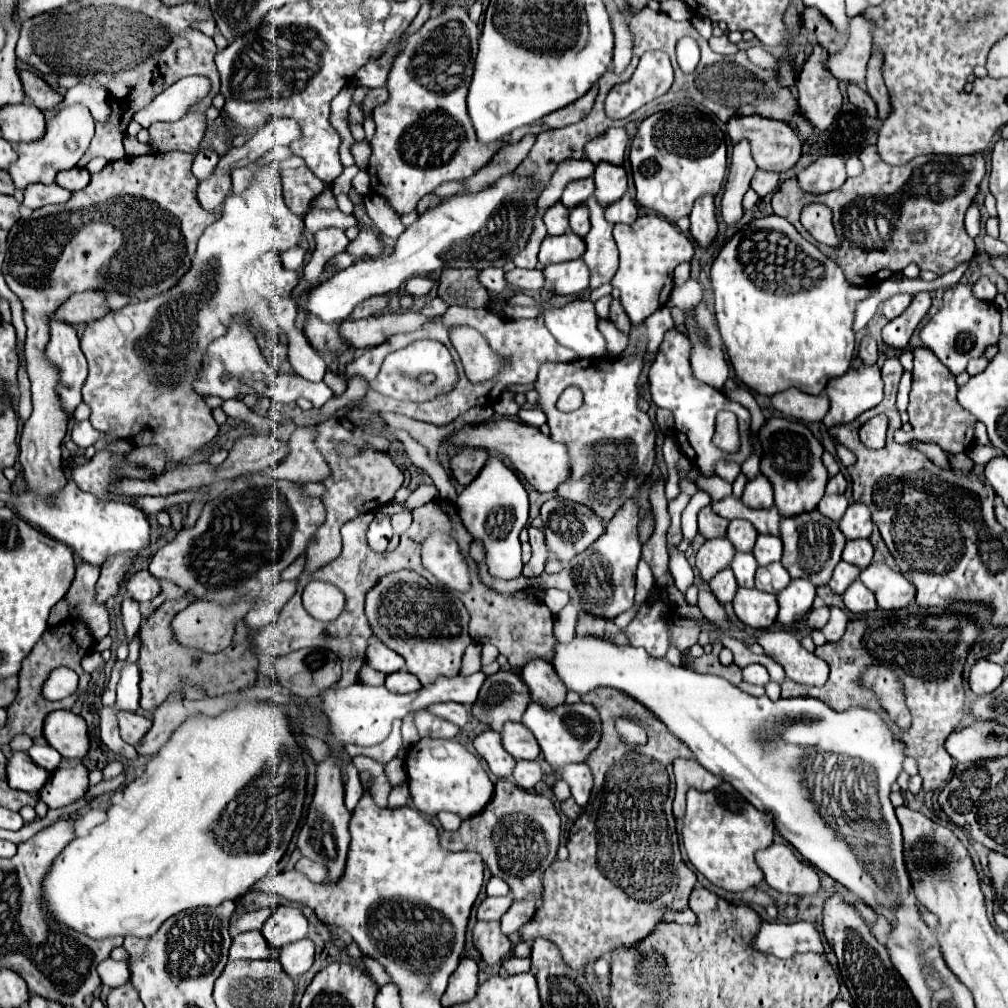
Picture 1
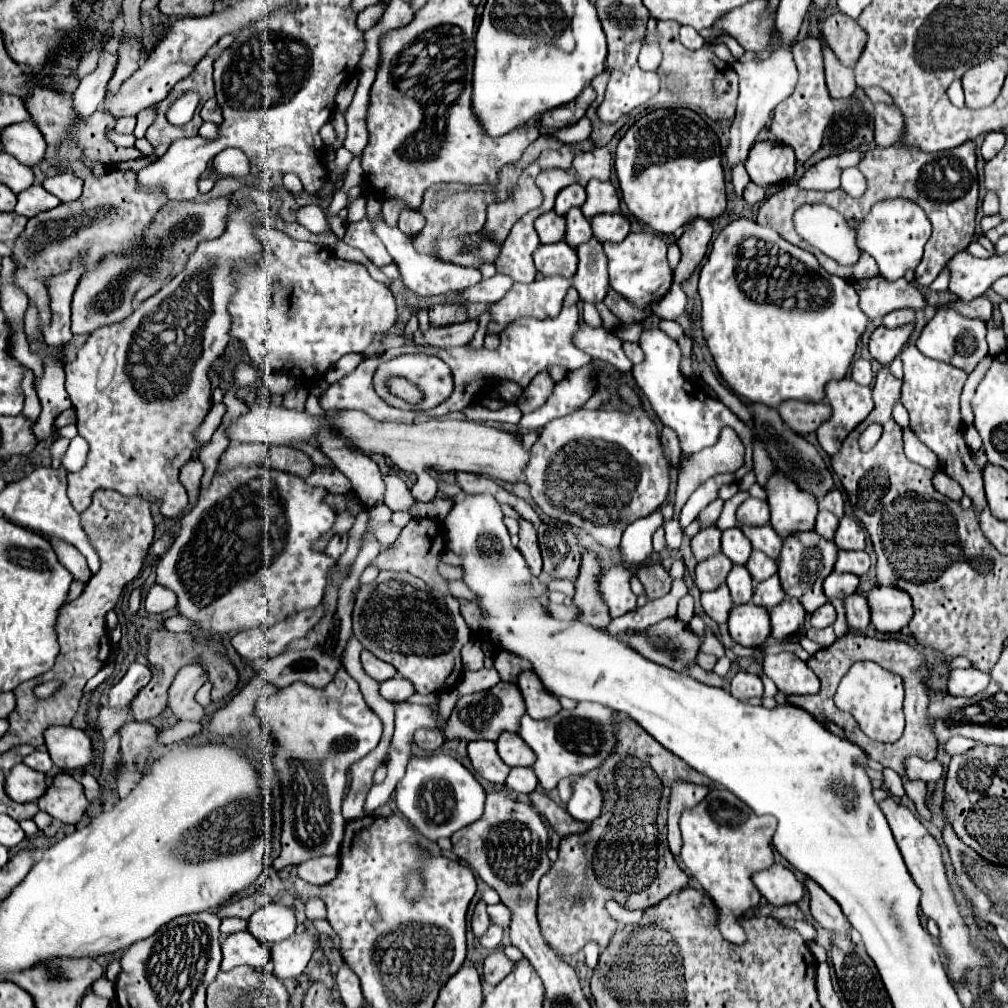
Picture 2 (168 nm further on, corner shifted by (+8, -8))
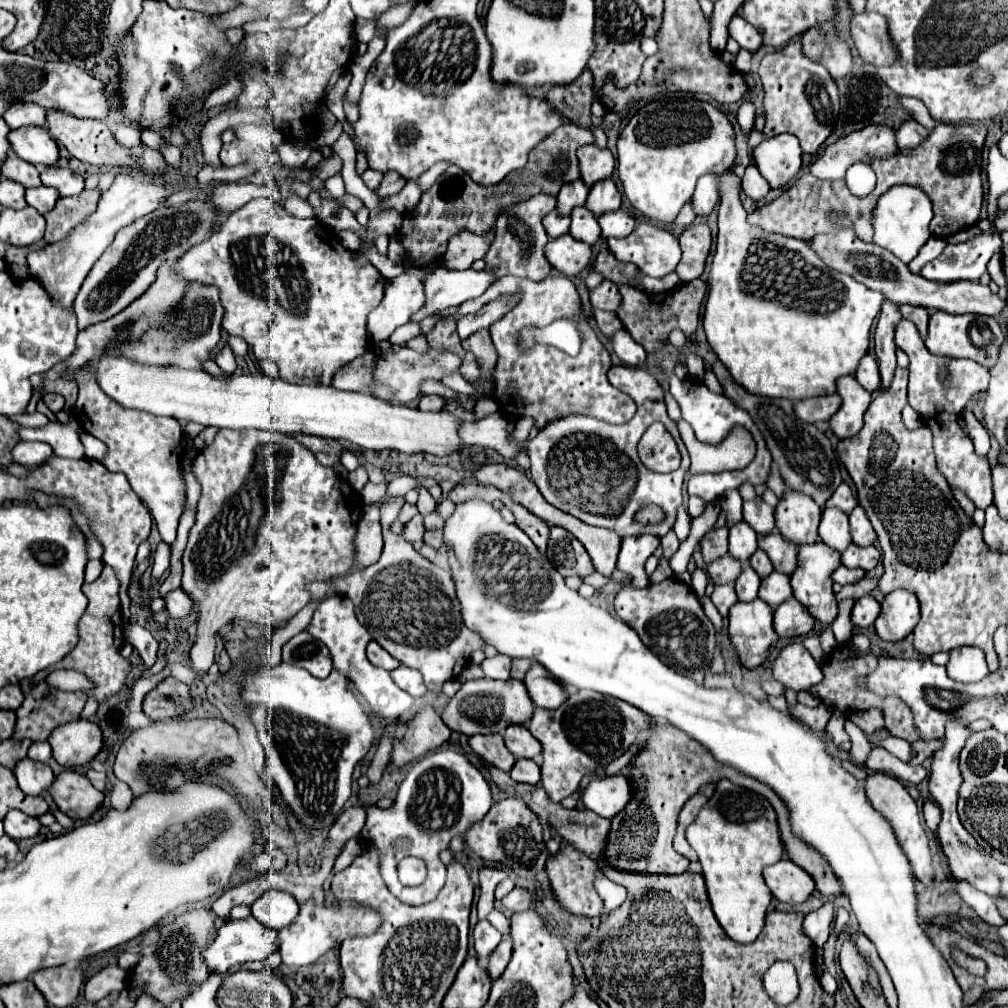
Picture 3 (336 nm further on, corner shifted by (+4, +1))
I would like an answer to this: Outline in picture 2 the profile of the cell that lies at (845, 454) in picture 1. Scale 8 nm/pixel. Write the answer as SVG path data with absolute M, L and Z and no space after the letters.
M853 379L831 381L827 387L827 401L833 407L833 417L817 429L821 447L835 455L841 449L843 439L873 411L871 389L857 385Z

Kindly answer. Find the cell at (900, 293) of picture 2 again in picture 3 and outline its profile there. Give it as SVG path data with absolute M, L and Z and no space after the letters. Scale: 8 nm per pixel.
M847 220L847 224L837 226L837 232L817 234L815 240L811 242L811 248L821 256L821 260L829 268L853 276L857 282L865 284L869 290L881 292L885 300L895 302L895 304L935 308L935 310L943 310L949 314L973 312L973 314L983 314L983 316L997 316L1005 308L1005 302L997 294L993 294L989 290L989 286L983 286L979 282L941 284L941 282L925 280L919 274L913 274L907 264L903 264L897 256L893 256L885 248L859 240L857 234L853 232L853 224L849 224L849 220Z

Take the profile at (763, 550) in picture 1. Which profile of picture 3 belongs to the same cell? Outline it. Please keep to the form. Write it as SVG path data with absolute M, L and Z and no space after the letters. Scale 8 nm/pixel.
M757 550L753 556L751 556L751 566L755 568L755 572L761 576L761 578L765 578L765 576L769 576L771 572L773 572L773 564L771 564L771 560L769 560L769 556L763 552L763 550Z

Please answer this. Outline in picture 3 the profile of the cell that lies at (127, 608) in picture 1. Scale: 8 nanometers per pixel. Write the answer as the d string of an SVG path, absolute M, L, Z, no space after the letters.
M165 542L159 544L155 556L153 556L153 572L151 572L151 584L157 584L163 572L169 568L169 546Z

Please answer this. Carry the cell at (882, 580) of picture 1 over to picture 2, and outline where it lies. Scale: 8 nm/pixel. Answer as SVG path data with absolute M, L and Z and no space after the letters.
M873 587L867 595L871 623L879 633L899 633L913 617L911 597L897 587Z

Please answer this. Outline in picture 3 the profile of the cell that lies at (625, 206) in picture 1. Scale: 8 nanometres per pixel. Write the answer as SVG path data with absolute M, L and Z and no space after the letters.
M615 210L615 212L601 214L599 226L601 226L601 236L605 240L607 238L623 238L623 236L629 236L631 230L635 228L635 219L623 210Z

